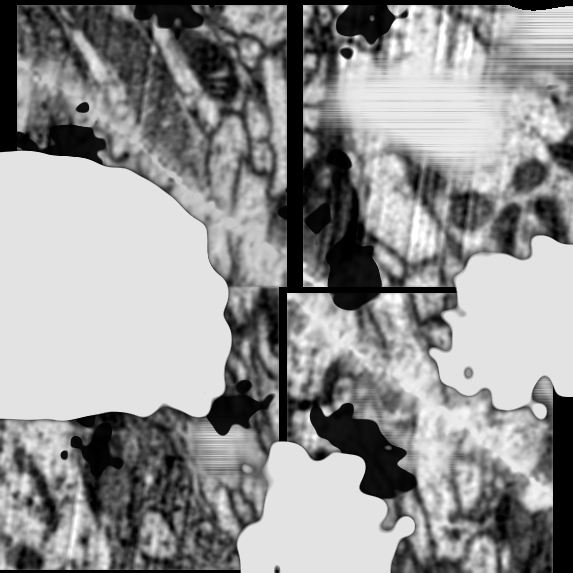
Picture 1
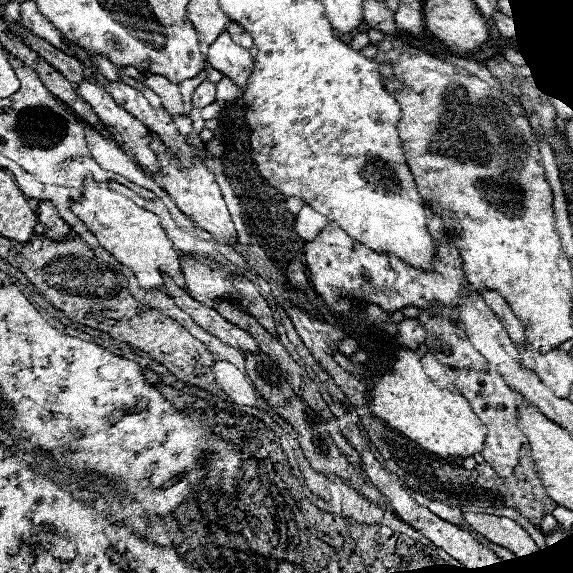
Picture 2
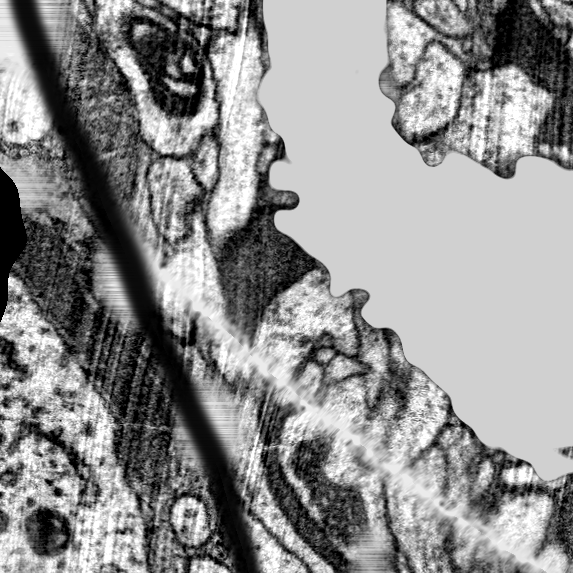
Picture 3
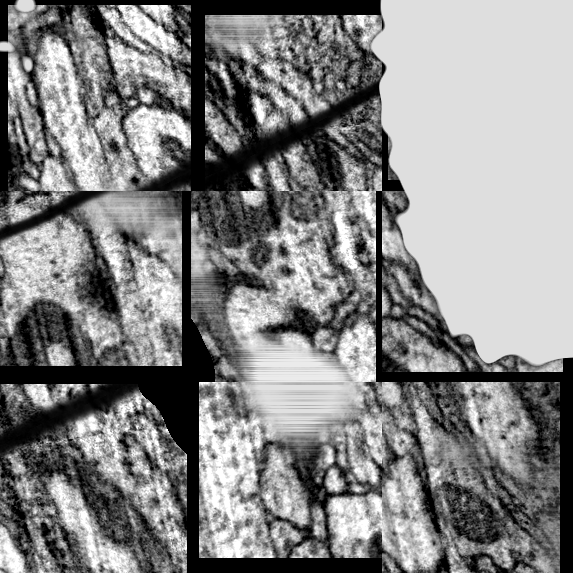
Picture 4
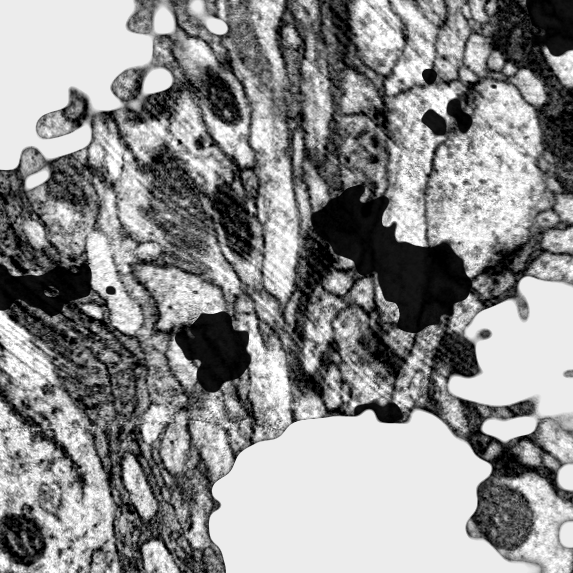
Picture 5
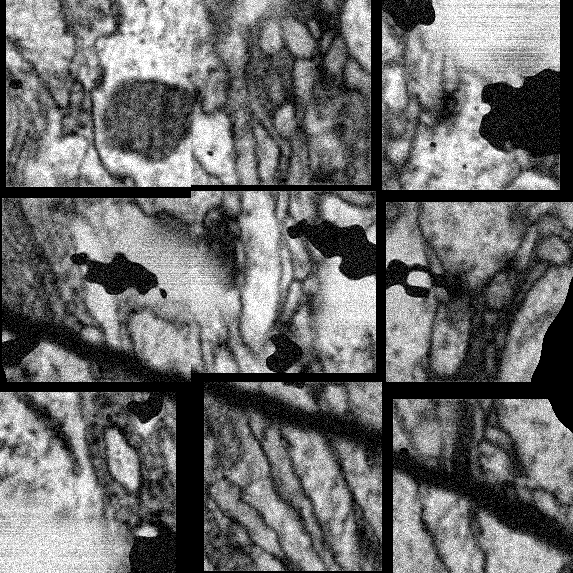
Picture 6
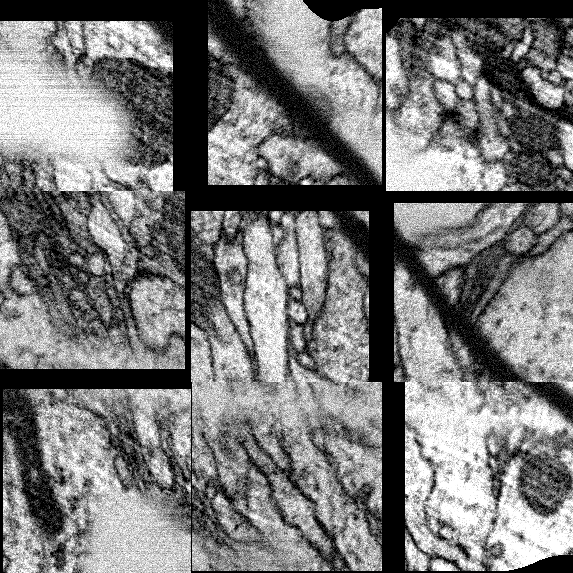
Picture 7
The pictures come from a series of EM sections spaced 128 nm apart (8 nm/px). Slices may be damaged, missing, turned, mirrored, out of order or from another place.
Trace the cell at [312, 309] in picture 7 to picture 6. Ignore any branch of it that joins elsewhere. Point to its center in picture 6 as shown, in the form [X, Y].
[302, 201]

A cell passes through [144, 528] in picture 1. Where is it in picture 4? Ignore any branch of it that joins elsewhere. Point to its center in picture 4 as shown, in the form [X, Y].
[368, 28]

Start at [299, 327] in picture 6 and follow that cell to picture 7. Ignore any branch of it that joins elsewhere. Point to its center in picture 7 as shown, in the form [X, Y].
[295, 332]

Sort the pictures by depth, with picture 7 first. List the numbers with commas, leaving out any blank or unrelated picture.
7, 6, 5, 3, 1, 4, 2

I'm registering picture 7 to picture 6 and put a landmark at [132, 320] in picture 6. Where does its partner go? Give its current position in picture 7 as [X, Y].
[139, 262]

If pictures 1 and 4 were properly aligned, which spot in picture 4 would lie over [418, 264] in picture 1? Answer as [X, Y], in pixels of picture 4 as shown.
[152, 304]

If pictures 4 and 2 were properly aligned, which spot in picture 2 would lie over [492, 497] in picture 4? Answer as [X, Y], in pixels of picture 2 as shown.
[51, 302]

